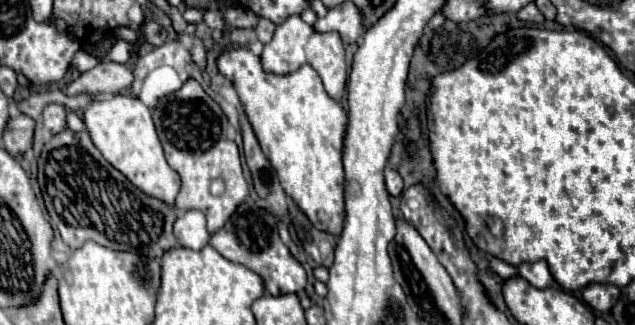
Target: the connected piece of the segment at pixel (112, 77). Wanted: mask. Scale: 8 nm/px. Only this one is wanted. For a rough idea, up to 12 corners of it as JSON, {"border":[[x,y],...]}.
{"border":[[100,62],[68,94],[120,94],[134,76],[126,64]]}

